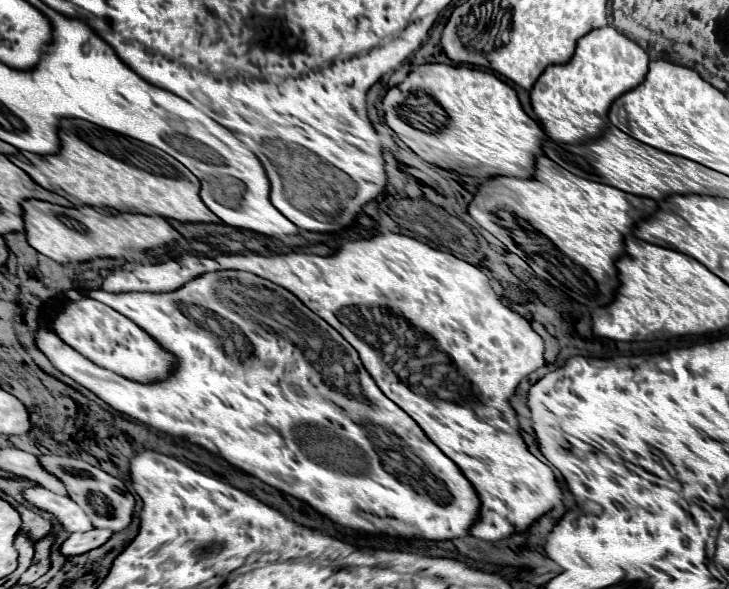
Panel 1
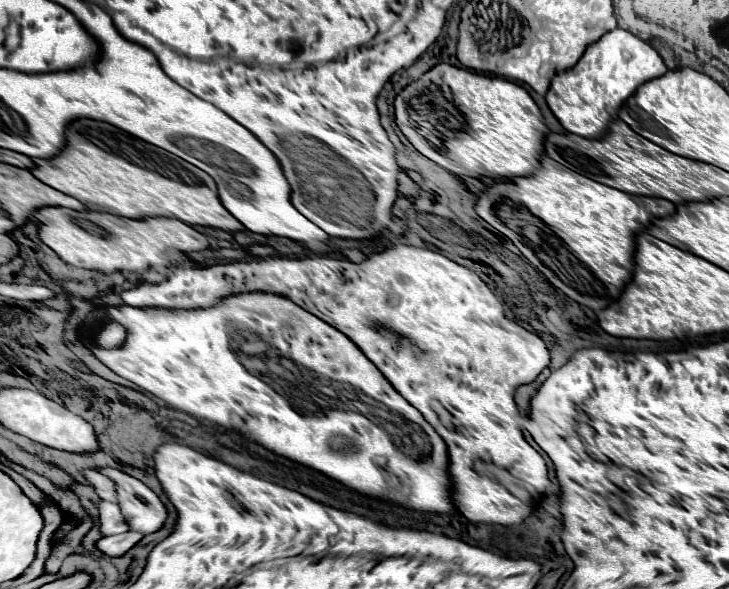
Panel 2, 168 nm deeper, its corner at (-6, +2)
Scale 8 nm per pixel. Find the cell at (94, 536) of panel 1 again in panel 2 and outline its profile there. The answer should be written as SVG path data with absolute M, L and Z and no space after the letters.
M128 530L124 534L118 534L118 536L102 536L98 542L96 542L96 548L106 554L106 556L122 556L126 550L130 550L138 540L142 538L140 532L134 532L134 530Z

